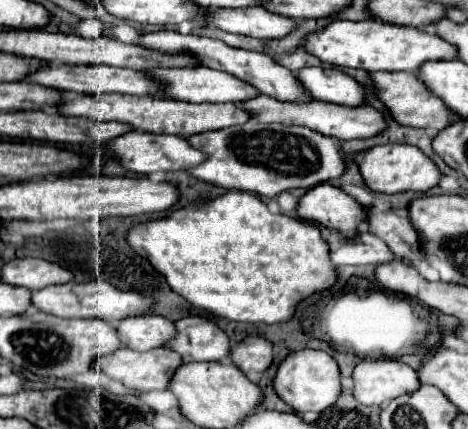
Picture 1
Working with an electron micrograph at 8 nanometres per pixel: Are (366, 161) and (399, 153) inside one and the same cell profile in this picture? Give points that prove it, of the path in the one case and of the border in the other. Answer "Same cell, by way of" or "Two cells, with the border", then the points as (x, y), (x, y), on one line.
Same cell, by way of (390, 158)

